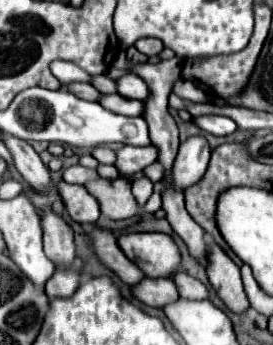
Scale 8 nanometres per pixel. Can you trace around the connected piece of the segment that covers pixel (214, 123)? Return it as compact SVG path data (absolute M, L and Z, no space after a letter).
M205 114L205 116L199 116L199 118L193 118L191 120L197 128L213 134L213 136L227 136L231 132L237 130L235 122L227 116L213 116L213 114Z

